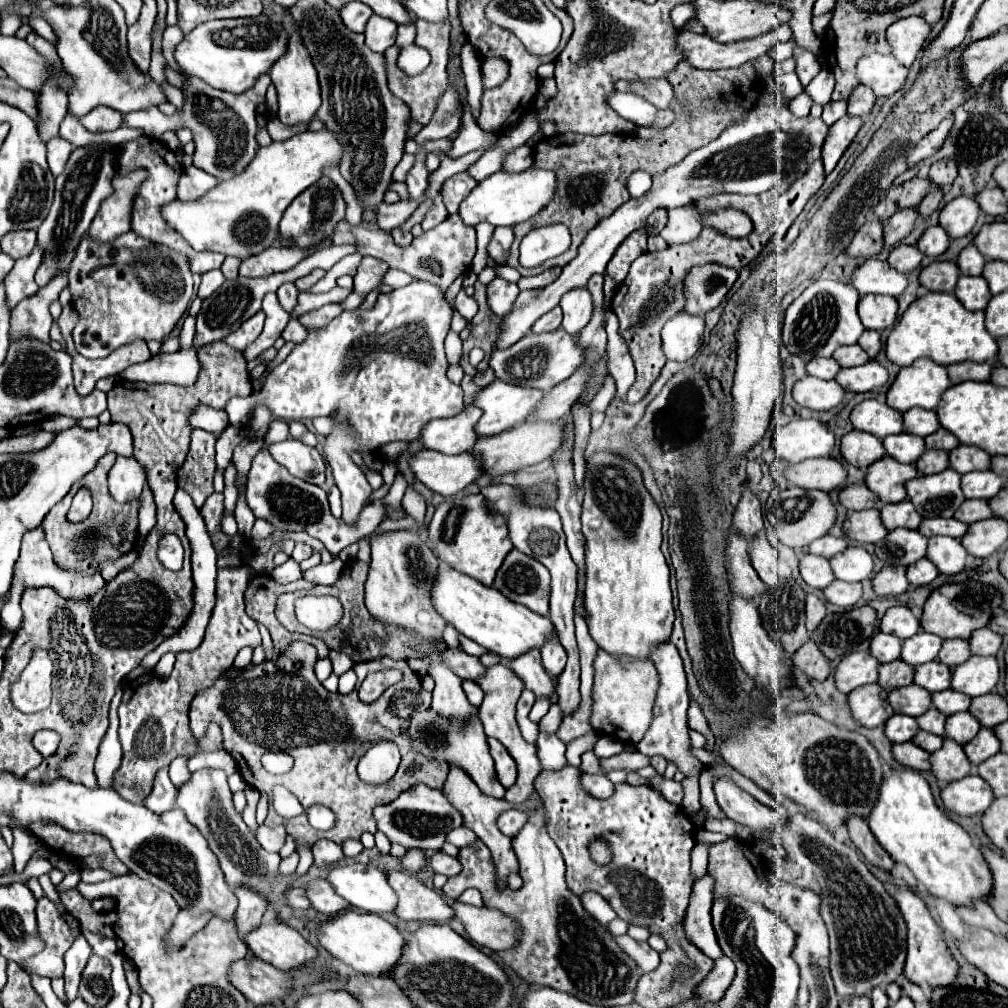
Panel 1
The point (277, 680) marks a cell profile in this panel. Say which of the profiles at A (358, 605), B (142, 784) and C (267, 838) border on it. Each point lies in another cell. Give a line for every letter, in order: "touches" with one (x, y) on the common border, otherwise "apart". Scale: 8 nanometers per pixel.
A: touches (383, 657)
B: touches (209, 724)
C: touches (275, 826)

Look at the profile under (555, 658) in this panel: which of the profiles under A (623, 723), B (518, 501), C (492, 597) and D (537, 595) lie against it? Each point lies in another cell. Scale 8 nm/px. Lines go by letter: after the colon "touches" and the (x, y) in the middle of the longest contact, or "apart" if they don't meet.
A: apart
B: touches (563, 649)
C: touches (546, 639)
D: apart

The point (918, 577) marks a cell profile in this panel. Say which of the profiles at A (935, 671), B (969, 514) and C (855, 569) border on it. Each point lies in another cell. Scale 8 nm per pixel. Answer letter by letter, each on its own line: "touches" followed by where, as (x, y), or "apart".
A: apart
B: apart
C: apart

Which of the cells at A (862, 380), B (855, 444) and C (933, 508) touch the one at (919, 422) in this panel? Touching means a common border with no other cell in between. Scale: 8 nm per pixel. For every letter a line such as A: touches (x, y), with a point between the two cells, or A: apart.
A: apart
B: apart
C: apart

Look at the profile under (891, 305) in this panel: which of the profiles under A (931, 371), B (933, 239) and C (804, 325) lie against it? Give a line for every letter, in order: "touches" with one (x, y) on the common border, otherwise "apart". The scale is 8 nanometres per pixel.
A: apart
B: apart
C: touches (858, 314)

